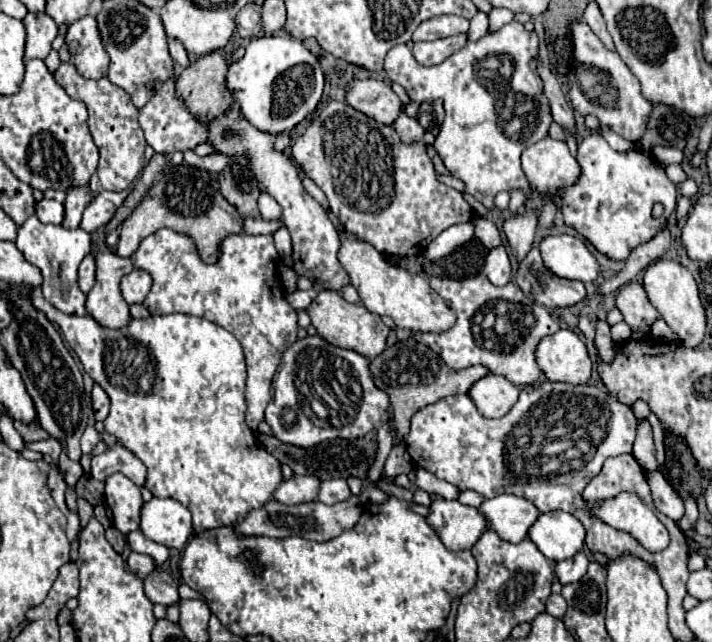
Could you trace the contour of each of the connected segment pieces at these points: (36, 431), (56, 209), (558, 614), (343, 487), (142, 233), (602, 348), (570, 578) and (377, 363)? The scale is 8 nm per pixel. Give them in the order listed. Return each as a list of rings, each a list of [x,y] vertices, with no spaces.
[[[15,422],[15,428],[19,430],[21,438],[25,442],[37,442],[37,440],[47,440],[51,438],[43,428],[39,428],[37,424],[23,424],[23,422]]]
[[[43,198],[37,204],[37,218],[43,220],[43,224],[61,224],[63,222],[63,216],[65,216],[63,204],[57,202],[57,200]]]
[[[551,594],[547,600],[547,614],[555,616],[555,618],[563,618],[567,612],[567,602],[561,594]]]
[[[337,478],[337,480],[323,480],[321,482],[321,492],[319,492],[319,502],[323,504],[337,504],[343,502],[351,496],[351,490],[347,486],[347,480]]]
[[[179,164],[165,170],[163,180],[155,182],[147,190],[135,212],[121,224],[115,254],[121,258],[131,258],[137,252],[139,242],[159,228],[171,228],[175,232],[191,236],[201,260],[205,264],[215,264],[219,258],[221,240],[229,234],[239,234],[243,230],[243,220],[239,212],[221,196],[215,176],[203,168]]]
[[[597,318],[597,322],[595,322],[595,328],[597,328],[597,336],[595,336],[595,346],[597,346],[597,350],[601,352],[601,358],[605,360],[605,362],[611,362],[613,360],[613,356],[615,356],[615,342],[613,342],[613,338],[611,338],[611,332],[609,332],[609,324],[605,322],[605,320],[601,320],[601,318]]]
[[[577,552],[575,556],[557,562],[555,574],[557,574],[561,584],[571,584],[571,582],[577,582],[587,572],[587,564],[589,564],[587,554],[585,552]]]
[[[411,336],[405,340],[397,340],[393,346],[385,348],[377,358],[369,362],[369,370],[377,388],[383,388],[383,392],[389,394],[391,410],[393,410],[391,428],[395,430],[395,438],[399,442],[405,442],[405,436],[409,432],[409,420],[419,408],[433,404],[445,396],[465,394],[469,392],[473,382],[489,374],[489,370],[483,366],[451,370],[447,368],[447,364],[443,364],[437,352],[431,352],[431,348],[427,348],[425,344],[419,344]]]

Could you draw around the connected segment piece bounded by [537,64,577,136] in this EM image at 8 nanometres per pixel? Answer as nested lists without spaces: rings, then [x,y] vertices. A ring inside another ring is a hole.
[[[539,64],[539,76],[543,78],[543,84],[545,84],[545,96],[549,98],[549,104],[551,104],[551,112],[553,112],[553,120],[567,132],[571,132],[573,136],[577,136],[577,128],[575,128],[575,110],[571,108],[571,104],[567,102],[557,78],[545,68]]]

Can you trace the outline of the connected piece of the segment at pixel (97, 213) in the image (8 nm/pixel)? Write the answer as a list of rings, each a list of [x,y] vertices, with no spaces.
[[[123,190],[123,192],[99,192],[99,196],[85,208],[85,212],[83,212],[83,220],[81,220],[81,228],[85,230],[85,232],[97,232],[101,226],[105,226],[111,218],[113,218],[113,214],[115,214],[115,210],[123,204],[123,200],[127,198],[127,194],[129,194],[131,190]]]

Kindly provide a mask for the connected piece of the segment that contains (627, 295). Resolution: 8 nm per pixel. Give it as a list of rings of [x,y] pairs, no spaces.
[[[637,282],[627,284],[619,292],[619,296],[617,296],[617,308],[621,310],[625,322],[631,326],[631,330],[649,332],[653,322],[659,318],[657,308],[649,302],[647,292]]]

